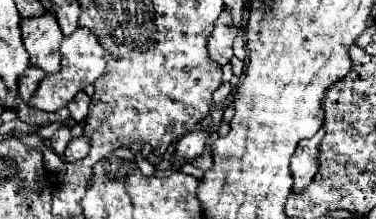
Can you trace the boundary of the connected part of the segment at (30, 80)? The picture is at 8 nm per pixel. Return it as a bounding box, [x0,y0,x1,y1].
[18,65,46,101]

